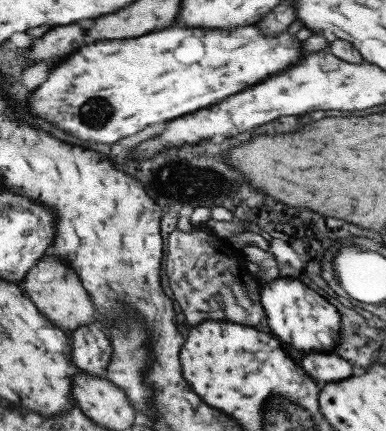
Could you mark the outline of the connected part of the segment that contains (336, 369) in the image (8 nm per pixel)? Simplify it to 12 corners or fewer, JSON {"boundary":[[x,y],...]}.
{"boundary":[[305,355],[319,383],[347,379],[355,367],[339,355]]}

